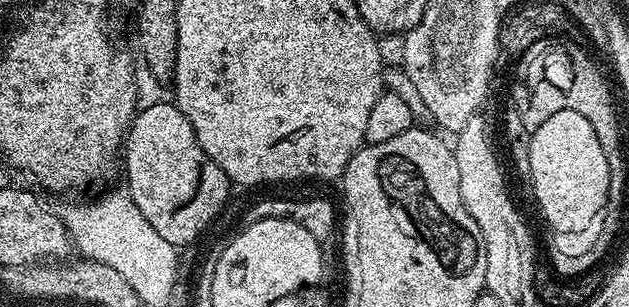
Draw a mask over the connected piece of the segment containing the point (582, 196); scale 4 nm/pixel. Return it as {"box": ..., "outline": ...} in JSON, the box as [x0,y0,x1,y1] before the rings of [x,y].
{"box":[527,109,610,233],"outline":[[[562,109],[562,113],[554,113],[536,131],[531,132],[527,140],[528,175],[532,178],[532,191],[536,194],[536,203],[544,214],[546,222],[552,226],[553,232],[578,233],[586,229],[598,211],[602,210],[610,185],[610,169],[606,161],[606,153],[598,141],[598,137],[586,117],[574,113],[570,109]]]}

